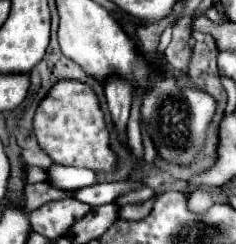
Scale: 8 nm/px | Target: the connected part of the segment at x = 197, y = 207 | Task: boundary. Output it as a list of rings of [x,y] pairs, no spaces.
[[[194,192],[194,194],[190,194],[190,198],[188,198],[188,210],[190,210],[190,212],[194,210],[194,214],[202,214],[202,212],[206,212],[210,206],[212,206],[212,198],[210,198],[208,192]]]

